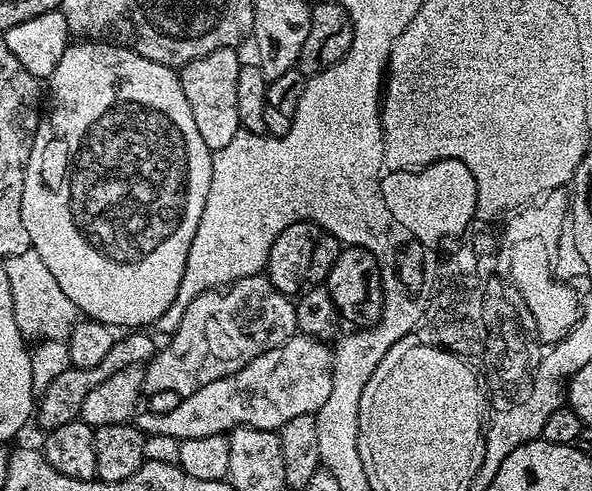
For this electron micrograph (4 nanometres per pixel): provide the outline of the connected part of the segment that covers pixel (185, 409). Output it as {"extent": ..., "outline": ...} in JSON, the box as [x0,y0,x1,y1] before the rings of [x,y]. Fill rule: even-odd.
{"extent":[132,333,334,442],"outline":[[[295,333],[283,346],[272,348],[256,360],[244,364],[236,373],[224,376],[220,380],[212,380],[212,384],[204,384],[196,392],[185,395],[172,408],[172,412],[152,412],[143,409],[134,415],[132,424],[141,434],[153,436],[159,434],[162,438],[174,438],[178,442],[196,440],[200,436],[216,436],[238,429],[239,426],[251,426],[261,430],[281,431],[288,420],[305,414],[317,415],[320,408],[324,408],[324,400],[328,400],[328,392],[332,392],[332,376],[334,375],[334,351],[319,338],[310,338],[307,334]]]}

